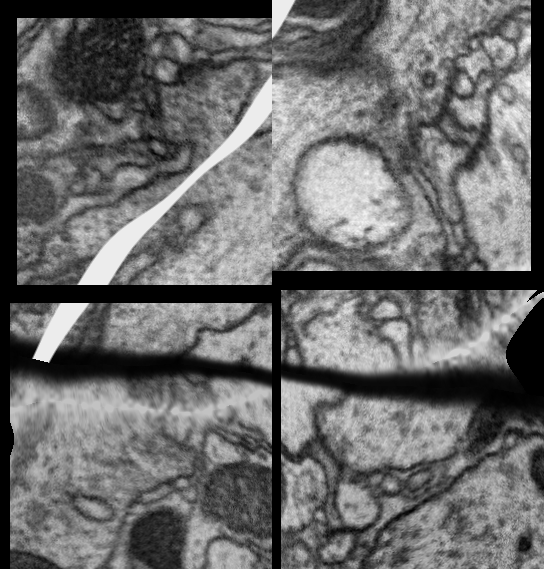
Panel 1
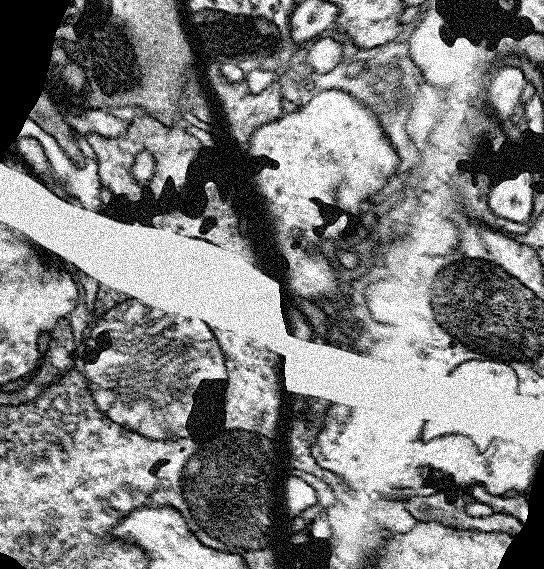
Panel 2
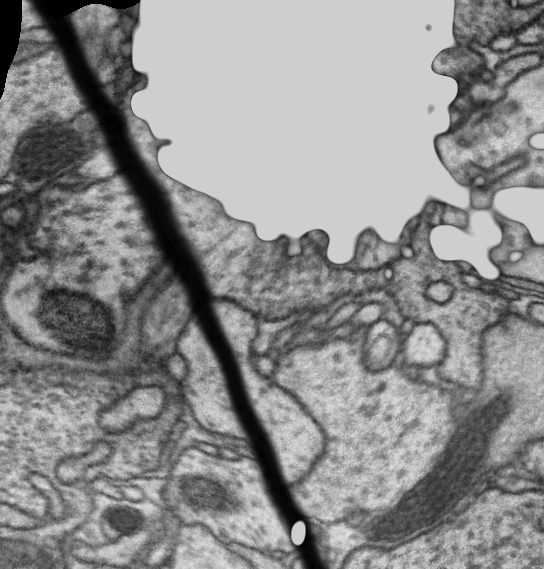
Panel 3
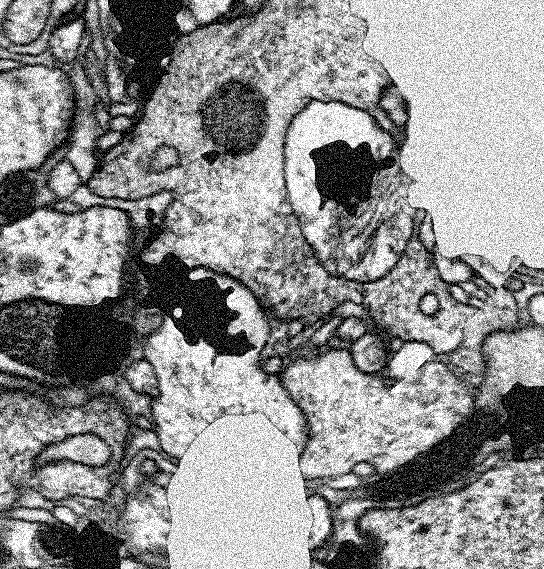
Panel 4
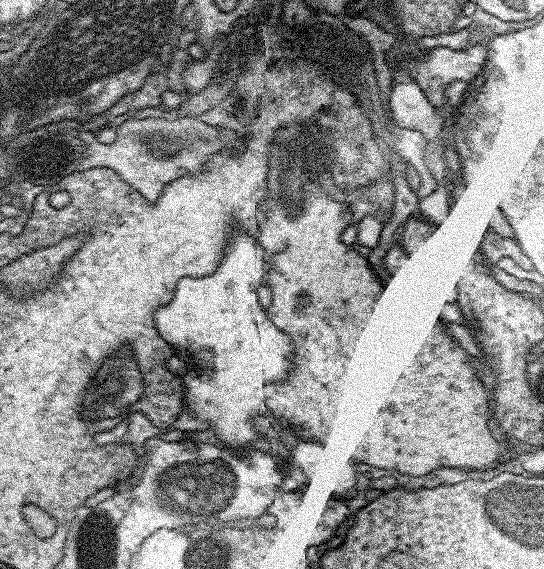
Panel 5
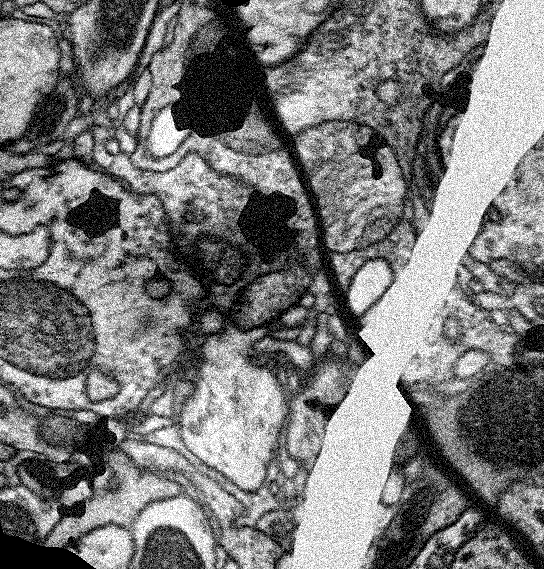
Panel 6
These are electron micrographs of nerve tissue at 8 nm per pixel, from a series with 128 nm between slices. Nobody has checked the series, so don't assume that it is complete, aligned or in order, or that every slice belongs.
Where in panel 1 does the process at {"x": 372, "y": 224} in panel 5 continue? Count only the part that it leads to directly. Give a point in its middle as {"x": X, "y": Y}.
{"x": 387, "y": 309}

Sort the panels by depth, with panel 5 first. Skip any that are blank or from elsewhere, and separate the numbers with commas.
5, 1, 3, 4, 2, 6

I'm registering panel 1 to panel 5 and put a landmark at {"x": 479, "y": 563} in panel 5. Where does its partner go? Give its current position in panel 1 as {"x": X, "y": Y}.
{"x": 527, "y": 553}

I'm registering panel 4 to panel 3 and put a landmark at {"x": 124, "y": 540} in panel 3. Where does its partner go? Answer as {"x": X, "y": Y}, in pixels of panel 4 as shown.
{"x": 60, "y": 566}

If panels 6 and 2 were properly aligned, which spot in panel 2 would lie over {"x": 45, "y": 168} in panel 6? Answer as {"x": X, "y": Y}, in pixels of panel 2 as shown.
{"x": 409, "y": 494}

